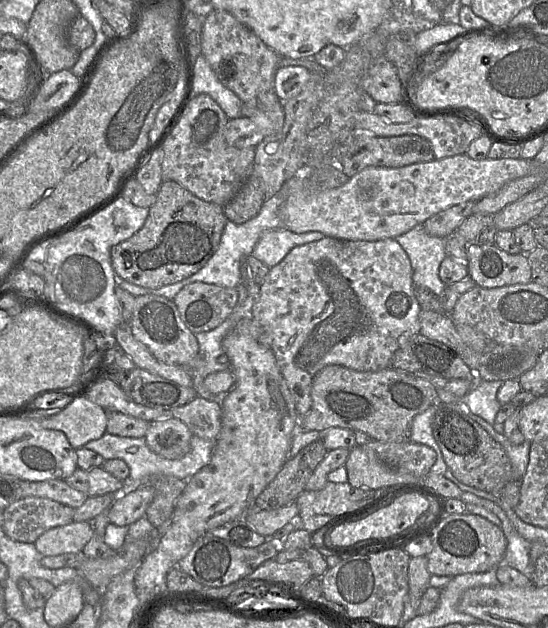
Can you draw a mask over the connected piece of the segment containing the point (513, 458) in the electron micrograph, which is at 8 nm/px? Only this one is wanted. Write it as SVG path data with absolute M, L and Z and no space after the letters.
M470 412L469 416L471 416L482 428L487 428L491 432L493 436L492 438L503 447L513 466L514 480L520 480L521 482L521 479L527 470L531 443L525 440L521 444L513 444L502 433L497 432L493 425L485 421L483 418Z

